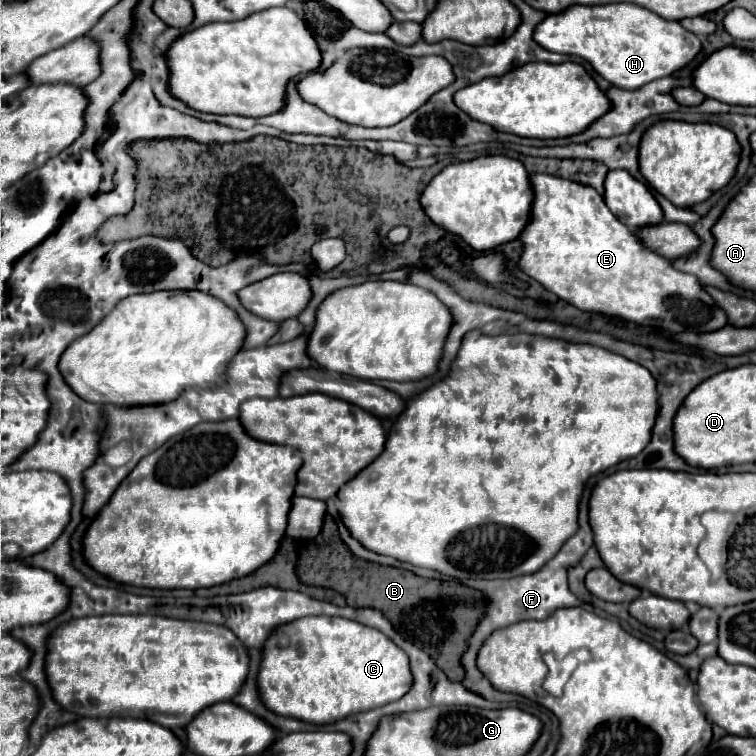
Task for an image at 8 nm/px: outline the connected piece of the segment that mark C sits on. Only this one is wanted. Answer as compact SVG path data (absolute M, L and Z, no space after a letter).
M309 616L277 628L265 644L263 664L259 672L259 692L263 704L281 716L293 716L309 724L333 724L349 714L359 714L375 706L385 706L403 698L413 684L409 656L385 638L377 628L357 624L347 618Z

